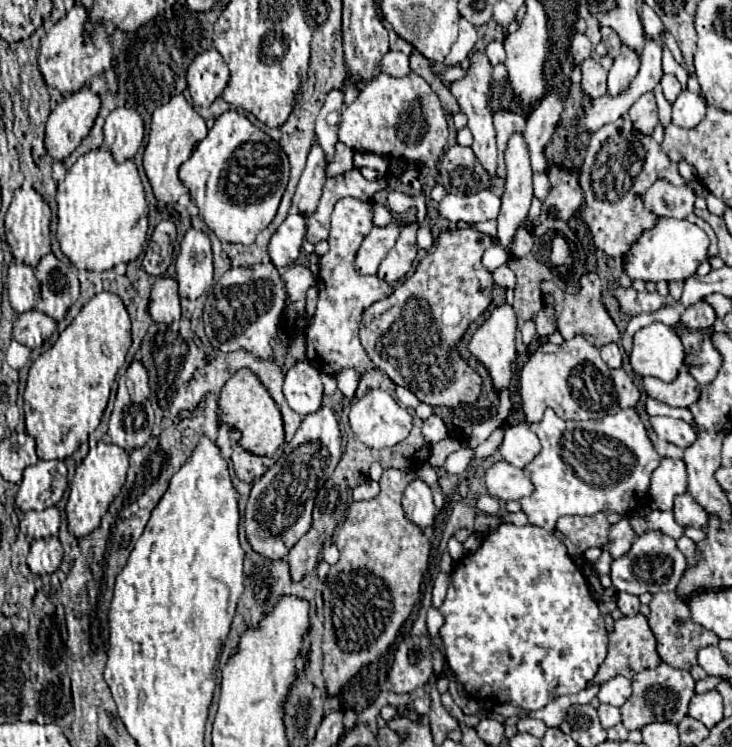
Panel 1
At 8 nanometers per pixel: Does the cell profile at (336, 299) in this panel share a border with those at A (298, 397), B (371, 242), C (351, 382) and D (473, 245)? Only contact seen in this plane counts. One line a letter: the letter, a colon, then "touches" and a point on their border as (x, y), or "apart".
A: touches (313, 366)
B: touches (355, 256)
C: touches (349, 367)
D: touches (360, 329)

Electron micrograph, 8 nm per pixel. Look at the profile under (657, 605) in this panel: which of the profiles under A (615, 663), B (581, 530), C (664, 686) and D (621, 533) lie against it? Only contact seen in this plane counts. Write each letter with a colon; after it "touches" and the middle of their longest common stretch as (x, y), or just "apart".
A: touches (654, 638)
B: apart
C: touches (675, 667)
D: apart

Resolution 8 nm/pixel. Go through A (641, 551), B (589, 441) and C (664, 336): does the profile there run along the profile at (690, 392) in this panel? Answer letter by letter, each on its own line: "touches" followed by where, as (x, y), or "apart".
A: apart
B: apart
C: touches (662, 379)

